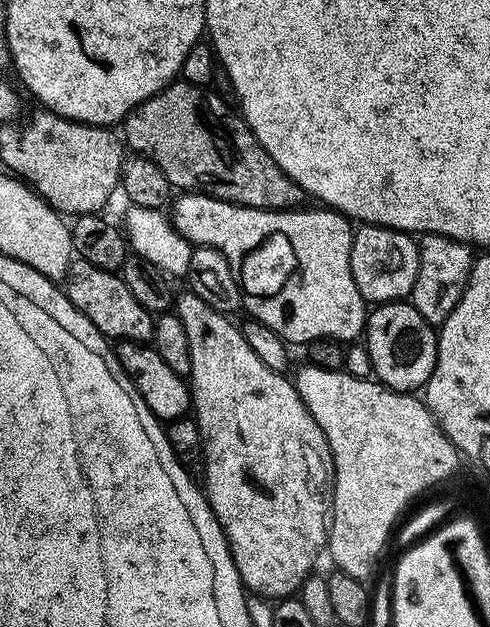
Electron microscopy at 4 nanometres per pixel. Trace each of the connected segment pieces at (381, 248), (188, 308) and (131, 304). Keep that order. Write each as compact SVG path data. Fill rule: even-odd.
M361 223L352 234L350 270L362 298L369 305L390 304L411 297L418 274L420 250L417 241L397 228Z
M185 294L177 295L174 300L175 315L180 317L182 326L186 330L186 342L190 346L190 366L192 374L190 377L190 391L192 393L192 408L194 409L194 419L200 428L200 433L204 439L202 449L202 465L204 464L204 476L208 479L206 484L206 495L208 505L212 508L212 515L218 518L222 526L224 536L228 539L228 549L234 558L234 566L240 575L240 581L244 583L245 589L249 593L265 598L288 598L299 589L300 585L313 575L316 559L320 552L325 551L328 542L328 529L330 527L330 513L332 511L332 489L336 478L334 462L330 454L330 446L318 426L318 422L309 414L308 408L302 402L302 398L296 393L296 385L291 379L287 380L284 372L275 372L246 342L243 331L239 327L235 328L231 324L229 317L225 313L214 310L202 302L202 298Z
M76 258L68 267L67 284L66 295L69 302L87 316L101 337L111 338L116 342L152 340L153 313L147 312L138 302L138 298L134 298L134 294L130 294L123 275L117 274L115 271L100 269L86 260Z

